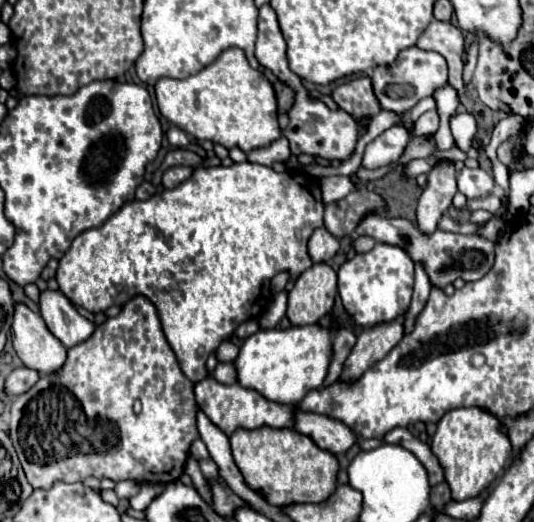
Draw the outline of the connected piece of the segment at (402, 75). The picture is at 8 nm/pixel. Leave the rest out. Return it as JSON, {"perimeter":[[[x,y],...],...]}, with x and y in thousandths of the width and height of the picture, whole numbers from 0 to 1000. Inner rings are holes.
{"perimeter":[[[781,88],[762,92],[747,103],[743,119],[732,126],[706,126],[699,134],[699,172],[706,192],[713,195],[713,207],[758,215],[773,207],[788,188],[811,184],[811,176],[826,165],[826,157],[837,157],[837,119],[818,100],[800,100]]]}

